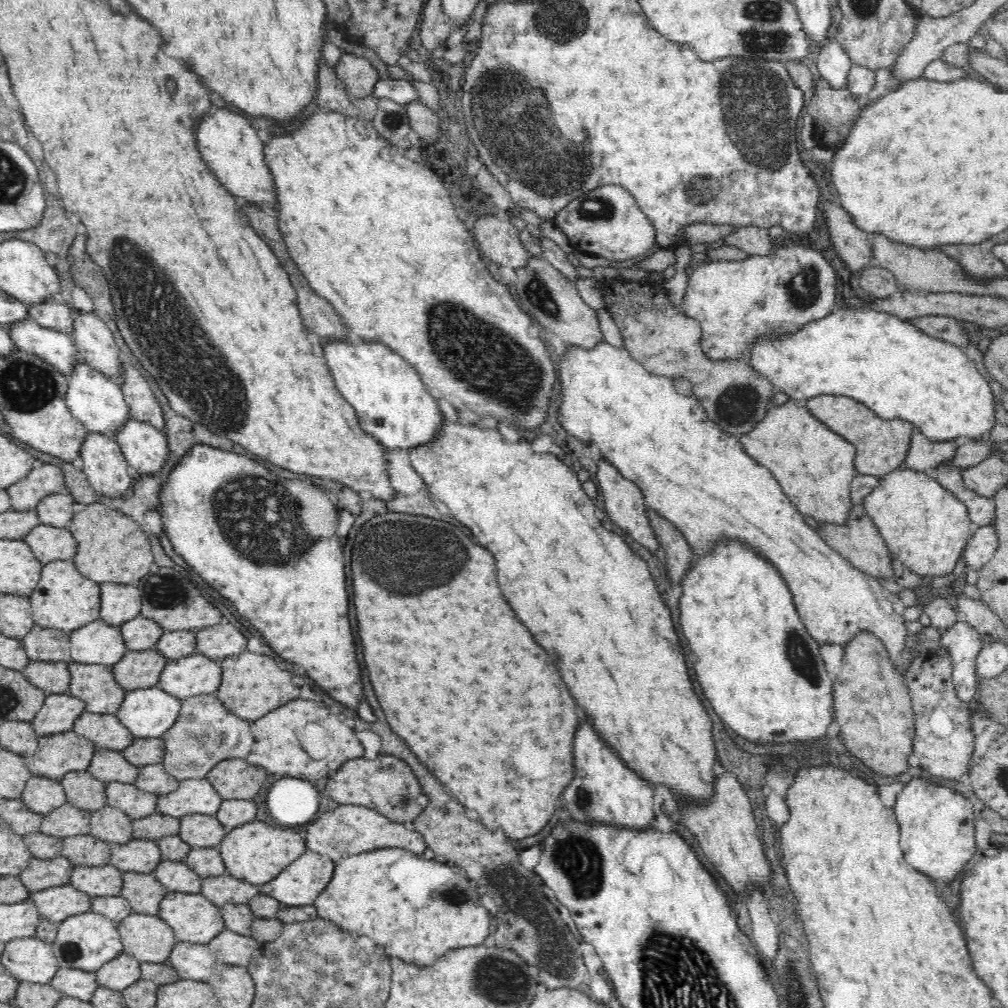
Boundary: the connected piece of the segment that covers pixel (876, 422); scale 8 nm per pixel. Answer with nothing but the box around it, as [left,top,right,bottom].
[805,395,916,478]

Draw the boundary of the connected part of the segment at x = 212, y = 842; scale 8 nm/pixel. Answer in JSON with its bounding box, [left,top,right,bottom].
[179,814,228,848]

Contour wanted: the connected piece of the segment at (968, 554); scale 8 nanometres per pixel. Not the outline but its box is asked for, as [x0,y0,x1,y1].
[963,525,999,570]

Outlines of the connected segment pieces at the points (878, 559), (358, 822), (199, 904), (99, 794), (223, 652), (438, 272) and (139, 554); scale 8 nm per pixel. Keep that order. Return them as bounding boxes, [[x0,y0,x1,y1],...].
[[817,504,893,580],[304,805,427,862],[158,891,225,945],[59,770,106,811],[195,623,246,662],[263,111,556,428],[68,504,154,585]]

